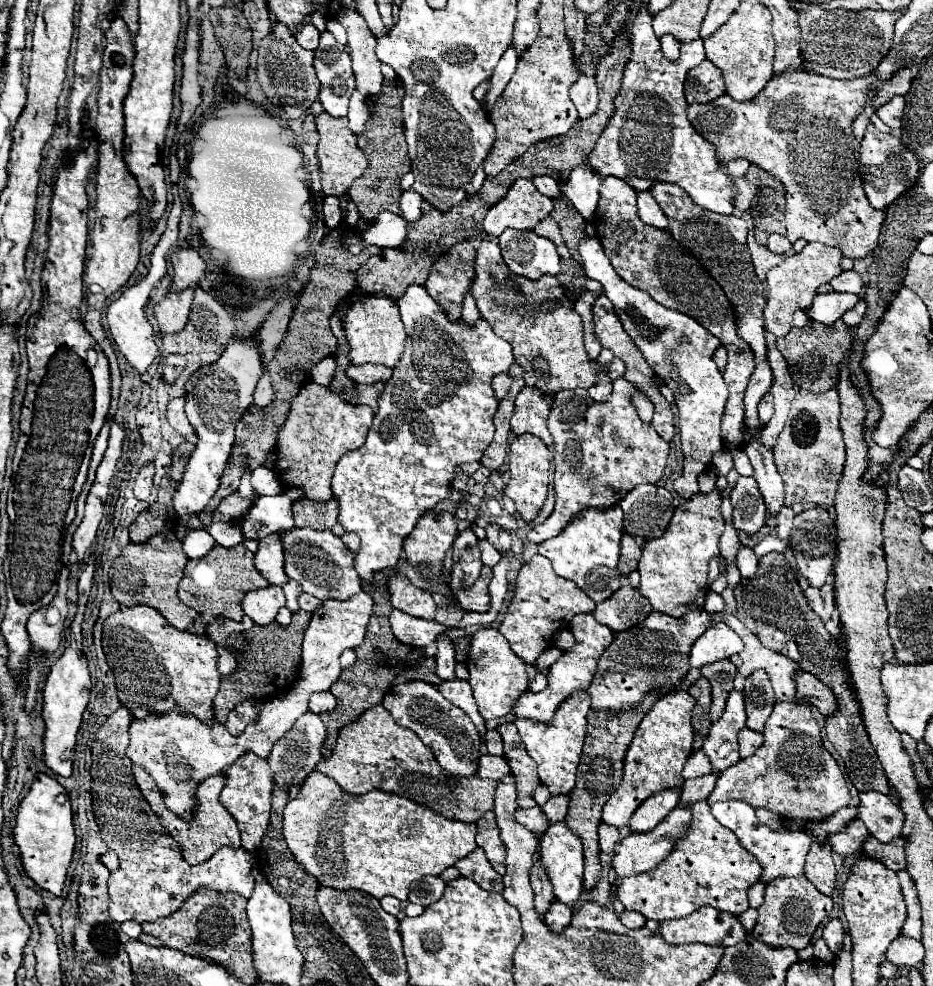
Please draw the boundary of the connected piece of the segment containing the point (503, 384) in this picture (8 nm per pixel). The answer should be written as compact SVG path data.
M506 373L494 377L492 387L494 387L494 391L496 391L496 397L498 397L498 399L504 399L506 393L508 393L508 389L510 389L510 385L512 385L512 379L510 379Z

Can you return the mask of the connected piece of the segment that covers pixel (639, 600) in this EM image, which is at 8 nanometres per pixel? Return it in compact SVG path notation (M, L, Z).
M630 585L620 587L612 597L596 605L594 617L614 633L640 625L652 613L652 605L642 593Z

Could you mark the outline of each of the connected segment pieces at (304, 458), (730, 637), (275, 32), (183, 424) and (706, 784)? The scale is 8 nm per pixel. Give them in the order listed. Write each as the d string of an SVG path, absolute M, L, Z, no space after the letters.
M306 383L294 397L288 421L282 425L276 441L278 463L274 473L282 481L284 489L302 487L306 497L312 501L326 501L332 497L330 479L338 459L344 453L364 445L368 429L372 427L372 419L374 411L368 405L350 405L328 387Z
M714 623L690 649L690 667L700 669L706 663L728 659L742 651L742 641L726 623Z
M274 23L272 31L268 33L268 37L262 39L260 49L258 49L258 81L268 97L268 101L278 107L284 117L288 119L298 119L300 115L304 115L312 103L318 99L318 91L320 91L320 83L318 77L314 73L314 53L302 49L296 39L286 31L286 27L282 27L282 23Z
M178 397L178 399L172 399L168 403L168 423L182 435L190 435L194 433L194 429L190 427L188 419L186 419L186 413L184 413L184 397Z
M710 773L706 777L696 777L696 779L686 779L682 785L682 795L680 795L680 805L682 807L690 807L696 801L706 799L714 787L716 787L716 775Z

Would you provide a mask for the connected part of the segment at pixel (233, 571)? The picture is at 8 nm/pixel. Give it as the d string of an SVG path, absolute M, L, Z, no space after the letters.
M214 545L208 555L200 559L190 559L184 569L184 577L178 585L178 597L182 603L186 603L198 613L198 619L194 619L194 623L186 631L194 635L206 635L208 625L216 619L226 617L232 621L242 621L244 595L248 591L268 587L266 579L262 579L262 575L258 575L258 571L254 571L252 565L254 565L254 553L250 553L242 545L230 547L230 549Z

